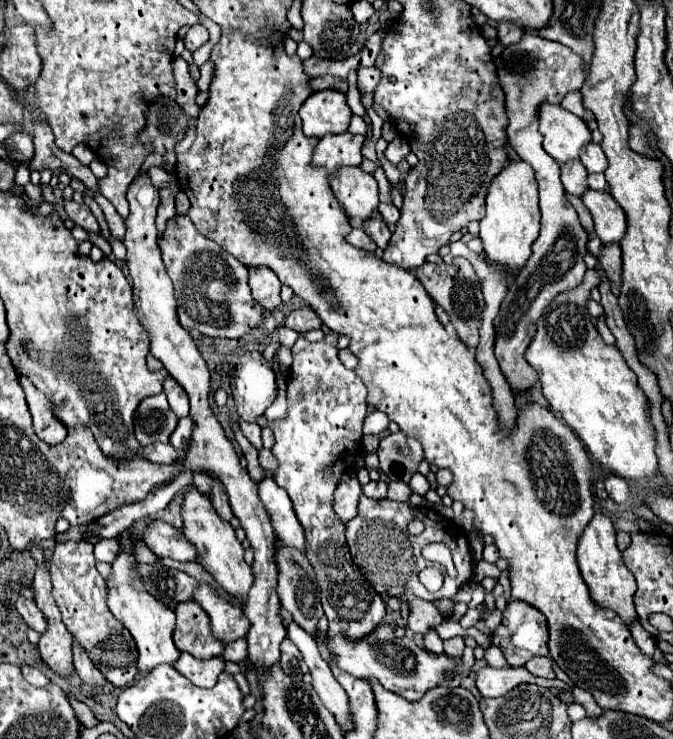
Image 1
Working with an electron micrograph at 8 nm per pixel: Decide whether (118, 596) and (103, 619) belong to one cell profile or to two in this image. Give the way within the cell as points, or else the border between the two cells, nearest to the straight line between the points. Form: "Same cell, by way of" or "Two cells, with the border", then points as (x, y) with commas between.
Two cells, with the border (105, 580), (108, 609), (126, 627), (136, 642), (139, 653), (137, 664), (140, 675)

